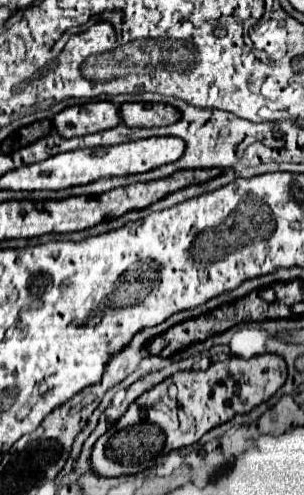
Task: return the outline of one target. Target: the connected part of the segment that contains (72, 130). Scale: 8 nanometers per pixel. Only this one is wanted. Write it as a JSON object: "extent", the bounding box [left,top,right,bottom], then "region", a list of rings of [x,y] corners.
{"extent":[54,101,120,139],"region":[[[90,101],[84,105],[68,107],[54,119],[56,131],[66,139],[112,129],[118,123],[120,123],[118,107],[108,101]]]}

